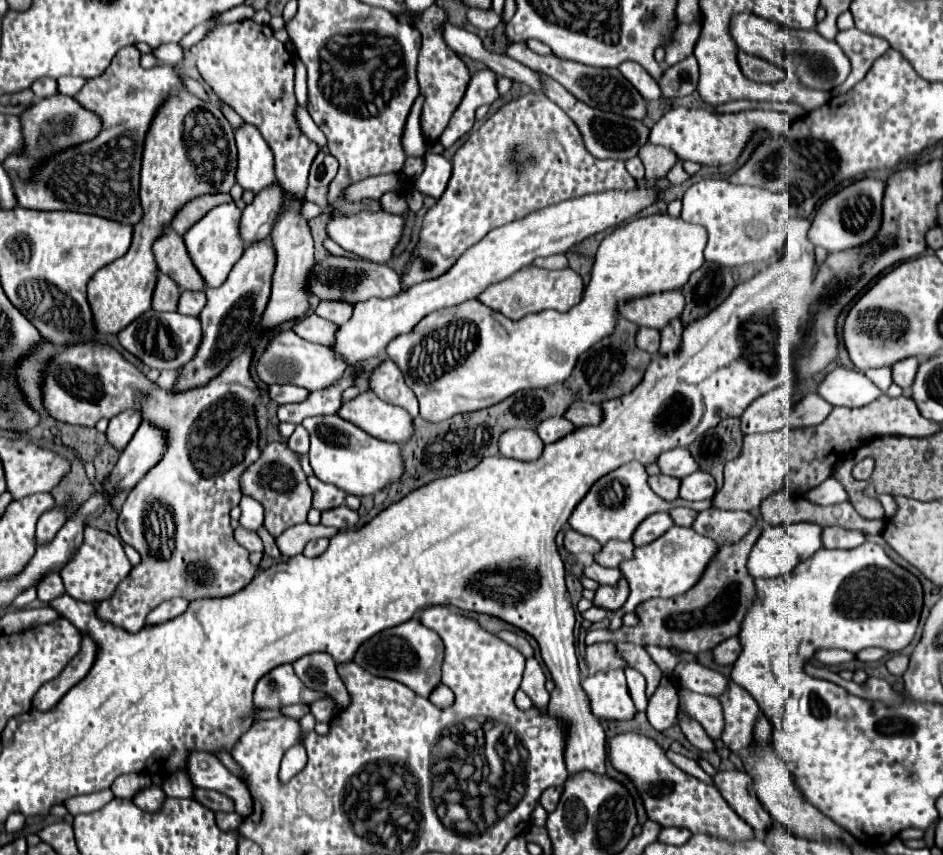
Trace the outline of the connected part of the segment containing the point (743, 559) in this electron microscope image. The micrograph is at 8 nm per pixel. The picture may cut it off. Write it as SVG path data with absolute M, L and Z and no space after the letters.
M753 512L757 522L755 526L743 536L743 540L721 546L717 554L711 558L707 564L705 572L701 574L699 582L687 590L681 596L675 598L653 598L645 600L635 608L635 614L639 618L637 626L623 626L615 632L611 630L597 630L597 636L603 642L633 642L639 646L661 646L661 648L675 648L679 652L705 652L713 650L717 644L721 644L727 638L733 638L741 630L741 622L755 598L755 584L753 578L747 572L747 556L757 542L761 530L763 530L763 520L757 512Z

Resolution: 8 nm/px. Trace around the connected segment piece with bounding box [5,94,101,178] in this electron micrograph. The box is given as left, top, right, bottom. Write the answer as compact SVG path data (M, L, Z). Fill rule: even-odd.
M55 94L51 98L35 102L27 112L21 114L23 122L23 136L25 136L25 148L19 156L11 156L5 160L5 170L15 170L21 178L31 176L33 168L41 164L43 158L69 148L71 144L81 144L83 140L89 140L91 136L97 136L101 124L99 116L93 112L87 112L83 106L79 106L73 98Z

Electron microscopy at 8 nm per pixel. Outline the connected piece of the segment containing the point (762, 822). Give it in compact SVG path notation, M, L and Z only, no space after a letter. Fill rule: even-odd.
M731 770L731 772L719 772L715 776L715 786L725 798L725 802L753 828L755 836L765 838L765 832L771 828L773 820L767 818L765 808L755 800L755 796L749 796L749 782L751 778L747 772Z

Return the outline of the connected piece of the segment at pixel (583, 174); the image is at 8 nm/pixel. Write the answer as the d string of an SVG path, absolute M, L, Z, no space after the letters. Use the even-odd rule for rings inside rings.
M529 92L519 100L511 100L497 110L477 132L471 132L465 144L453 154L453 172L443 196L427 210L419 234L419 242L405 264L401 276L401 288L407 290L423 280L439 278L445 274L457 258L477 244L489 230L519 220L543 206L577 198L583 194L605 192L605 190L631 190L637 186L633 176L627 172L623 160L599 160L591 156L583 144L581 132L575 122L547 96Z

